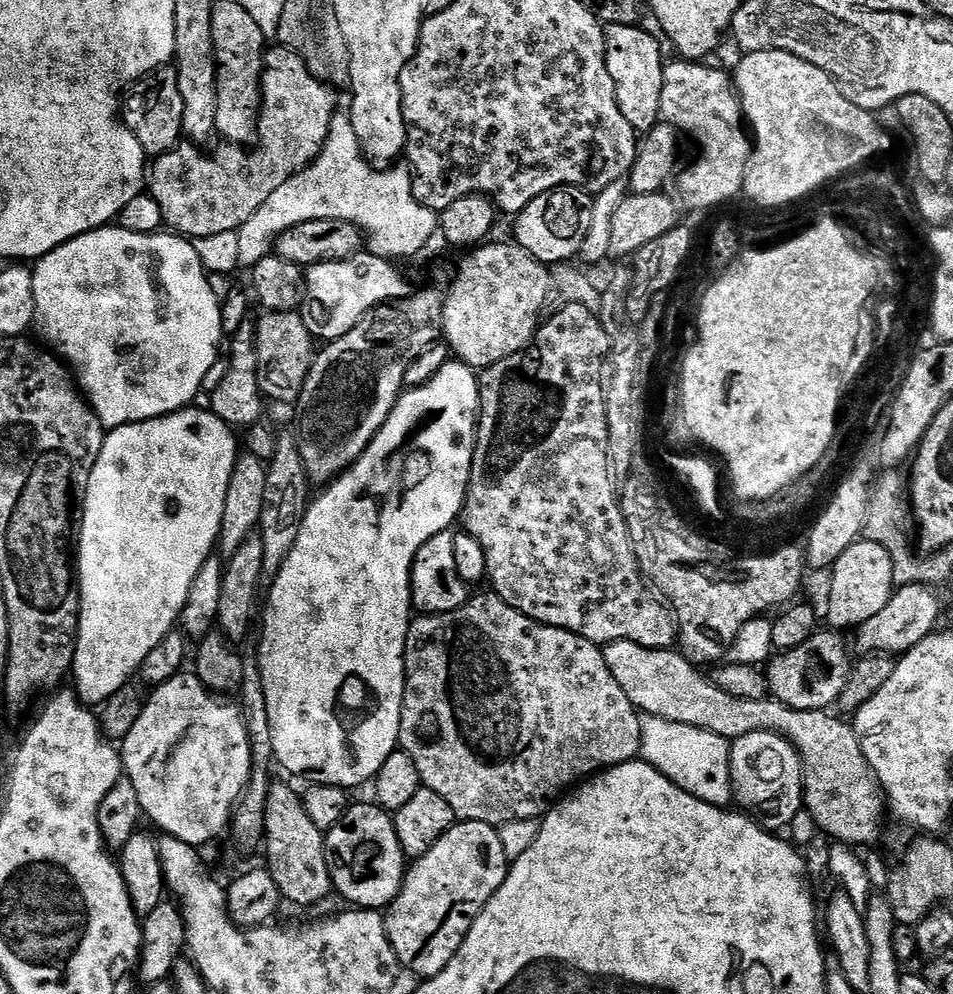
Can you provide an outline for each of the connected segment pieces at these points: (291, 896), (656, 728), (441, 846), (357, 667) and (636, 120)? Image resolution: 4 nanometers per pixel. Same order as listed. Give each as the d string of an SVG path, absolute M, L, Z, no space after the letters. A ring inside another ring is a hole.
M273 783L268 789L264 806L262 849L268 859L266 867L274 878L274 886L278 886L281 897L287 903L289 900L300 908L308 908L333 895L332 879L326 866L324 838L325 833L310 822L310 814L306 814L301 793L295 792L288 784Z
M645 715L640 721L640 729L640 756L647 764L666 774L674 786L686 790L686 794L694 794L694 798L710 806L728 808L733 803L729 741L710 730L670 722L657 716Z
M462 820L448 828L446 834L442 834L442 838L438 838L438 842L434 842L434 846L426 850L426 854L415 857L407 865L404 885L383 913L386 934L390 938L394 954L398 954L398 962L402 962L402 966L409 968L418 978L437 976L462 946L470 926L476 921L488 899L508 877L509 867L506 850L502 850L502 838L493 825Z
M449 358L445 361L444 365L432 377L426 381L425 384L418 385L416 387L409 387L407 390L401 392L396 405L394 406L392 413L386 422L376 431L376 436L368 446L363 454L359 456L356 461L346 471L341 472L335 480L331 481L323 489L324 492L320 497L313 499L309 503L308 509L304 512L302 518L302 526L298 530L298 538L294 542L294 548L290 550L290 554L286 558L286 562L282 562L282 566L278 570L276 576L271 577L270 584L272 589L268 592L268 601L263 601L262 604L262 616L264 612L264 621L259 621L258 632L260 628L260 645L254 649L254 655L256 657L256 664L260 668L260 681L262 682L262 690L264 691L264 698L266 700L266 714L270 718L270 738L272 739L272 754L275 763L281 764L286 771L292 776L301 776L302 779L308 780L309 785L313 784L329 784L335 788L342 788L345 790L353 790L359 784L375 781L378 770L382 770L382 762L386 762L386 758L390 758L392 752L397 751L400 742L400 719L402 718L402 710L404 709L404 651L406 650L406 634L408 628L411 626L414 619L414 609L412 606L412 563L414 558L418 554L418 550L422 550L422 546L426 542L430 542L430 538L434 538L434 534L439 532L447 532L453 526L452 523L457 523L458 517L464 510L464 499L468 497L468 480L472 476L472 451L476 449L476 426L478 423L478 417L480 414L480 381L477 373L468 365L462 363L462 361Z
M609 24L604 30L604 57L614 78L614 94L618 98L618 110L626 117L626 122L637 133L649 132L661 123L660 103L664 85L664 65L666 57L660 53L660 44L644 29L634 24Z

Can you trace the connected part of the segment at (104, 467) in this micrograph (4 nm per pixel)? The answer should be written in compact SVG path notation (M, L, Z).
M197 406L182 408L171 412L169 416L159 416L153 420L143 420L137 424L127 424L121 428L111 429L105 435L102 450L96 455L88 483L82 488L82 511L78 516L78 555L74 560L74 568L78 573L78 591L80 593L80 625L76 627L76 652L72 655L71 679L76 679L74 691L81 701L88 706L98 706L106 698L110 698L124 684L129 683L139 673L140 663L166 638L166 634L177 627L180 611L186 602L186 594L190 594L190 582L194 582L194 574L202 568L202 562L213 555L220 539L222 526L222 510L226 486L230 482L230 474L234 463L232 452L232 435L234 429L222 418L211 412L204 412Z

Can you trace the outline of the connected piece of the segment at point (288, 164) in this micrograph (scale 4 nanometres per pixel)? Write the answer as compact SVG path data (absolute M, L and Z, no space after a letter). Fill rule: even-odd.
M273 47L265 51L260 81L262 99L256 121L260 148L245 150L224 142L213 156L207 156L200 149L203 147L181 142L151 161L150 195L161 210L163 223L173 233L197 238L237 231L272 191L311 164L323 150L331 118L338 112L337 93L310 74L299 54L288 47Z

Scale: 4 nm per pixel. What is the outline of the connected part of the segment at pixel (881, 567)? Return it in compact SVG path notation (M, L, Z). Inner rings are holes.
M859 539L838 558L830 569L830 588L826 602L826 620L831 629L844 632L854 630L875 614L886 608L895 592L893 564L884 546L866 539Z

